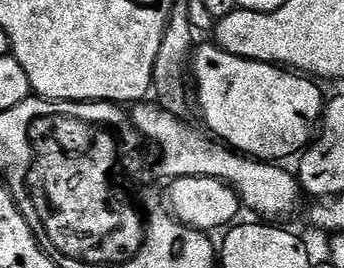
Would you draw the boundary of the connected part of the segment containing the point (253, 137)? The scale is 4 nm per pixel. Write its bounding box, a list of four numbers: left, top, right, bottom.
[191,44,323,163]

